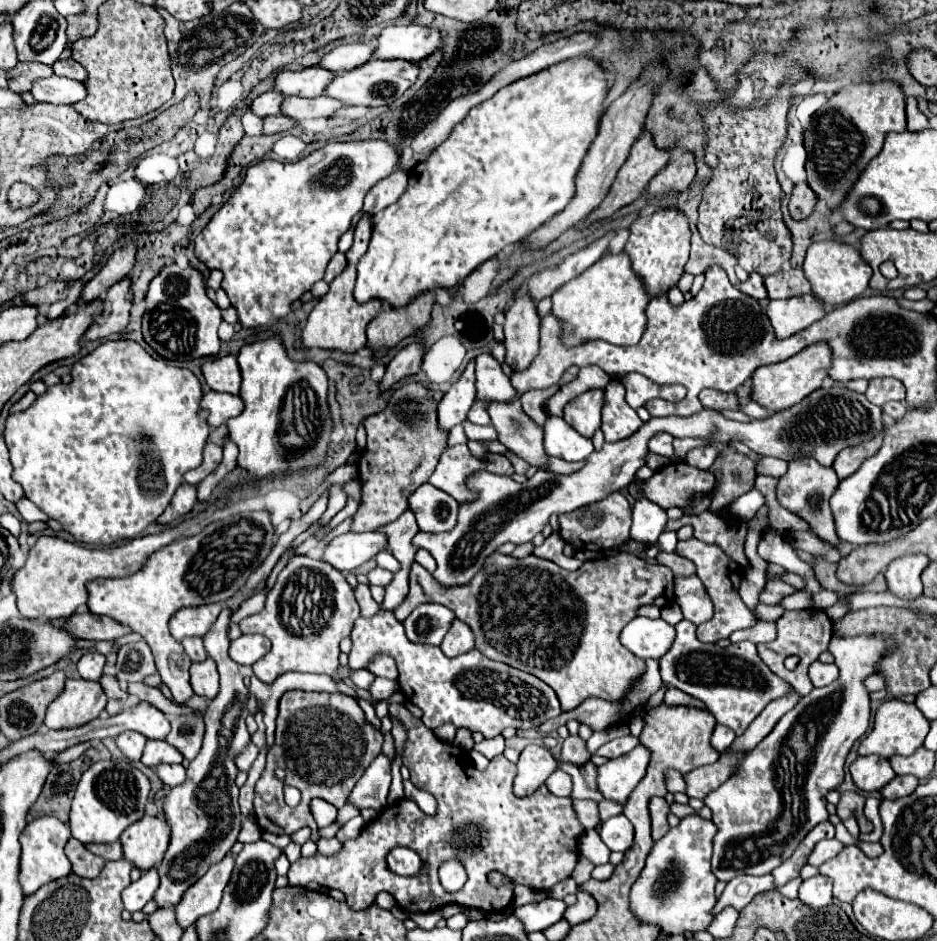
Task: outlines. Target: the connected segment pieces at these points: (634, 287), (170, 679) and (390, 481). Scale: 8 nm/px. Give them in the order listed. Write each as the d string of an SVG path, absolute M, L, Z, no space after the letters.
M605 254L579 278L573 278L559 288L551 300L553 314L563 324L561 340L569 348L591 340L605 340L615 346L633 346L645 332L645 308L649 304L649 296L639 276L631 270L627 254Z
M261 510L261 512L245 512L245 514L235 514L229 516L225 520L217 520L213 524L209 524L207 528L203 528L203 532L199 532L193 538L185 538L181 542L173 542L163 546L161 550L153 552L147 562L143 564L143 568L131 576L125 578L99 578L87 584L87 592L89 592L89 612L97 614L97 616L111 616L113 620L129 626L133 632L141 634L145 638L145 642L149 644L153 658L155 658L155 666L157 672L161 676L161 682L171 690L173 694L173 702L177 706L185 706L187 700L193 696L193 688L189 684L189 672L187 672L187 664L191 664L189 658L185 658L185 650L181 646L179 640L175 640L169 634L167 622L169 618L185 608L185 606L201 606L201 604L211 604L211 602L225 602L227 598L231 598L243 584L245 580L253 574L253 570L257 570L261 566L261 562L269 556L271 552L271 538L273 538L275 530L269 522L269 512Z
M411 382L393 392L383 412L365 418L367 450L357 464L363 492L361 504L353 514L353 532L367 532L393 522L409 508L409 494L429 482L429 474L433 474L439 456L447 448L447 432L437 426L437 404L441 396L441 392L431 392Z

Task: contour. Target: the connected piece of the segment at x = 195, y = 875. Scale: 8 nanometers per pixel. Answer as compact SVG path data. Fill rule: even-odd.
M223 608L211 632L203 638L207 656L213 658L217 664L221 688L219 688L219 694L209 702L209 708L205 712L207 730L203 738L203 748L197 754L197 758L189 764L187 780L171 788L163 804L165 820L171 828L171 838L169 838L169 848L165 852L165 858L157 868L161 876L161 884L153 900L157 902L159 908L177 906L177 902L181 902L181 894L185 894L185 890L193 886L193 882L197 882L209 870L211 864L223 860L223 856L237 842L237 836L241 830L241 812L237 802L239 788L235 786L235 776L239 770L235 766L235 758L251 740L245 728L245 718L249 714L247 710L249 690L243 682L243 674L239 672L239 666L227 654L229 620L231 620L231 610Z

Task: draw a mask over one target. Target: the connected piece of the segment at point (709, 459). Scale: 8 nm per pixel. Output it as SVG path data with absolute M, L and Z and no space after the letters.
M697 446L687 454L687 464L699 468L699 470L707 470L715 458L717 458L717 448L715 446Z

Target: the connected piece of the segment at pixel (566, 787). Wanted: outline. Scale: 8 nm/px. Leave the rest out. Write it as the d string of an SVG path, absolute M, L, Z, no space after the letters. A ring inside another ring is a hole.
M559 768L549 776L549 780L545 784L547 784L547 790L553 796L569 796L571 794L571 786L573 786L571 776L567 772L559 770Z

